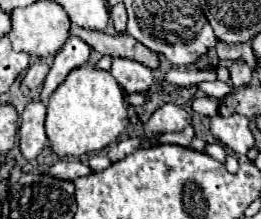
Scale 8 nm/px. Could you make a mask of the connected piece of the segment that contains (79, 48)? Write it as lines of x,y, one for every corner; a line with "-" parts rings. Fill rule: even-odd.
70,36
70,40
62,46
62,50
54,58
54,64
40,88
40,100
46,104
48,96
64,82
68,72
86,64
88,56
90,56
90,46
76,36

